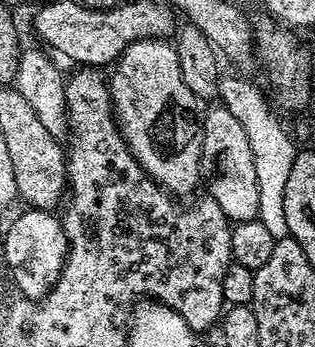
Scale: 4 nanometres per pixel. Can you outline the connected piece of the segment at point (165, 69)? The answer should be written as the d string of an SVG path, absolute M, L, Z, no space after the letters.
M154 37L135 41L125 53L120 54L112 71L112 77L110 73L112 112L116 114L116 124L120 127L120 134L128 144L129 151L136 156L138 164L169 193L195 194L196 184L199 181L201 184L202 181L202 108L200 109L201 102L194 95L194 91L186 87L186 79L182 79L175 44Z

